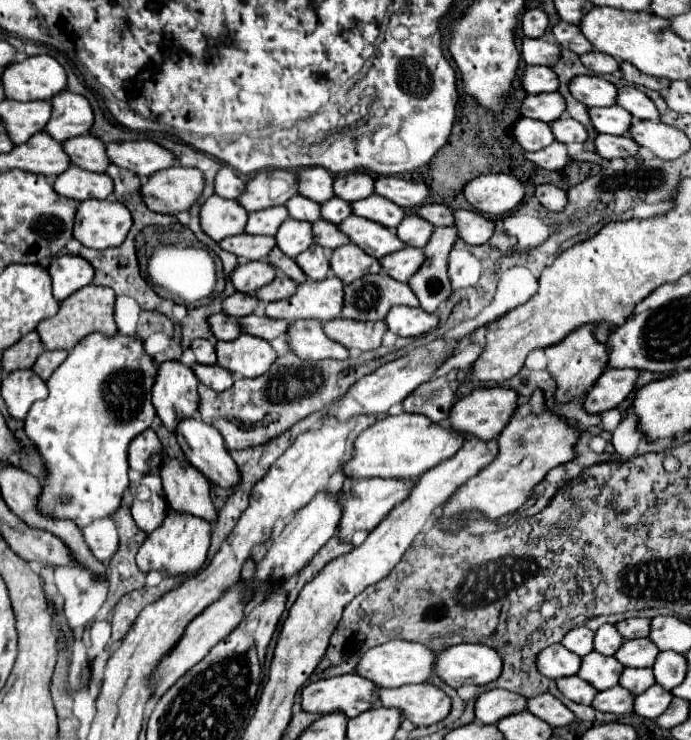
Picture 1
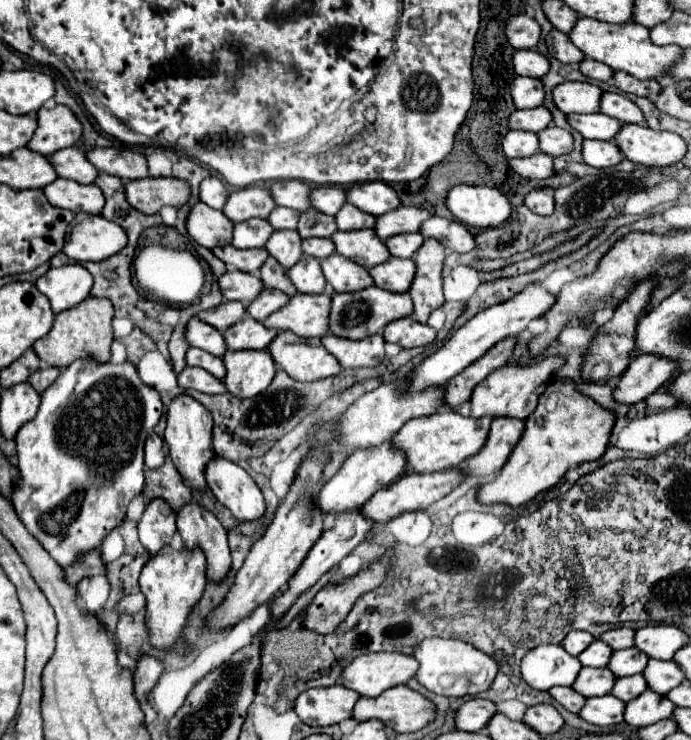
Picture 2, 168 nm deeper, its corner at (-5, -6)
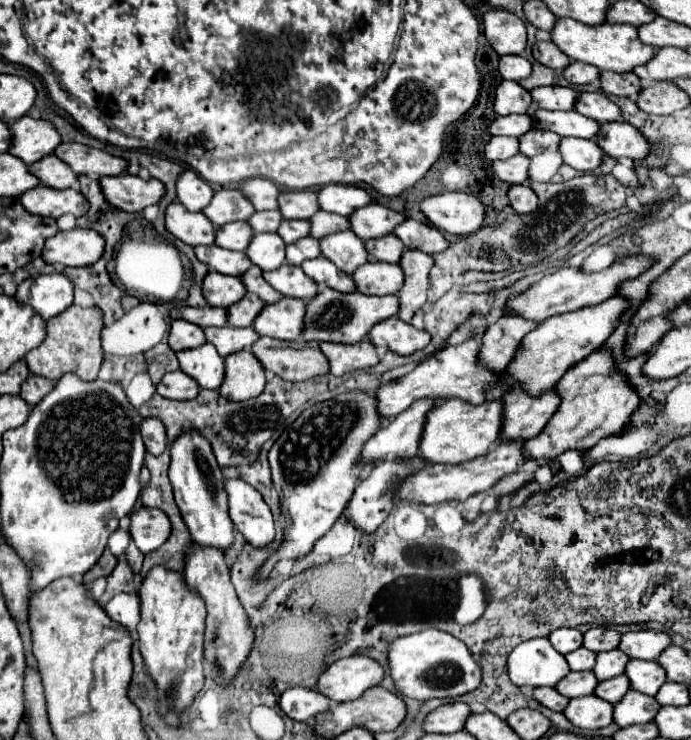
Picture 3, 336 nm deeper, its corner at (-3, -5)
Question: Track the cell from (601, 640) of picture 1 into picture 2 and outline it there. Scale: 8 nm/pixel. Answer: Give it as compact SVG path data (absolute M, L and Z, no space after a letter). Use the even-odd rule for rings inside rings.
M594 640L590 644L588 650L584 650L578 660L582 662L582 666L592 666L592 668L602 668L608 666L608 660L612 656L612 648L608 648L608 644L604 644L602 640Z

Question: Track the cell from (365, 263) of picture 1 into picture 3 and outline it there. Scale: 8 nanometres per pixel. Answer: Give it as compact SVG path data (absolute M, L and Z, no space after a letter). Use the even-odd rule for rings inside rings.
M326 257L310 259L310 261L302 263L300 267L318 285L324 283L326 287L330 287L334 291L340 291L340 293L354 293L356 291L356 285L354 285L352 277L346 275L346 273L342 273L342 271L338 271L334 267L334 263L330 263Z

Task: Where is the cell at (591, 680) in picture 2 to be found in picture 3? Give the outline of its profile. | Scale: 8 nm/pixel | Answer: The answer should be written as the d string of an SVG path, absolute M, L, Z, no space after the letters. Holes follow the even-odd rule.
M578 671L578 673L568 673L562 681L556 683L556 689L560 695L574 699L574 697L584 697L594 691L598 685L598 679L594 677L592 671Z

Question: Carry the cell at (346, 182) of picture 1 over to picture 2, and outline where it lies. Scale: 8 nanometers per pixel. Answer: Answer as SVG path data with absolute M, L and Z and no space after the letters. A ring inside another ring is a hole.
M316 186L312 190L312 208L324 214L336 214L344 206L344 188L340 186Z

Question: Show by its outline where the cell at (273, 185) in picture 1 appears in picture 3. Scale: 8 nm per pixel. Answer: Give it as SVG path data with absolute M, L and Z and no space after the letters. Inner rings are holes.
M222 189L214 193L212 201L202 209L202 213L206 219L210 219L210 223L222 227L232 221L246 221L254 213L254 207L238 189Z

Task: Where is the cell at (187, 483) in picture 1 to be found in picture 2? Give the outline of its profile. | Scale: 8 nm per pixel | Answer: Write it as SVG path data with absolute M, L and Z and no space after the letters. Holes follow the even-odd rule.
M188 502L176 514L178 532L184 540L184 546L200 546L208 560L208 578L220 582L232 564L228 550L228 530L220 520L198 502Z

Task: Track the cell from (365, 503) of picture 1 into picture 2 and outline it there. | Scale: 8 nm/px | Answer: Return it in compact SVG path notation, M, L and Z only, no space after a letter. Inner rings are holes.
M448 470L448 472L432 472L432 474L402 474L392 484L380 488L362 508L362 514L370 518L372 522L388 522L404 512L414 512L420 508L430 506L432 502L440 500L448 492L452 492L456 486L464 482L464 474L460 470Z

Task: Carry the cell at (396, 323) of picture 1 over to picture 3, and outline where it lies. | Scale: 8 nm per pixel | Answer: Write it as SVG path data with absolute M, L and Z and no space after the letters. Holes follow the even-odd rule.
M390 317L382 323L376 323L368 339L370 343L376 343L376 347L384 345L398 355L412 355L430 343L430 333L418 331L410 323L400 321L398 317Z

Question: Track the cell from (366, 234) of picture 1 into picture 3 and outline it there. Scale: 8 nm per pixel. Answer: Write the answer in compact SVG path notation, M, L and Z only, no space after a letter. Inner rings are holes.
M350 229L336 231L320 239L320 251L330 259L342 273L352 275L360 265L368 261L364 241L358 239Z

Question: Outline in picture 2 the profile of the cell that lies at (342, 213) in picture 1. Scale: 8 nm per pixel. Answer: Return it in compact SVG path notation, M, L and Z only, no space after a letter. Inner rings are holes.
M306 210L300 214L298 232L302 238L330 238L336 230L336 216L324 216L324 212L316 210Z

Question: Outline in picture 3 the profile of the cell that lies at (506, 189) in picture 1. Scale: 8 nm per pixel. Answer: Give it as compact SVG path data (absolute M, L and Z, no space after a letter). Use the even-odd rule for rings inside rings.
M458 191L426 197L420 211L432 227L450 235L470 235L484 221L484 205L474 195Z

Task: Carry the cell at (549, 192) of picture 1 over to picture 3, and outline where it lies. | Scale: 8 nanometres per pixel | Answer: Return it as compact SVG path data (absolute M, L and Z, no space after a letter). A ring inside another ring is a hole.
M512 185L508 189L508 201L516 213L532 213L538 207L538 197L528 185Z

